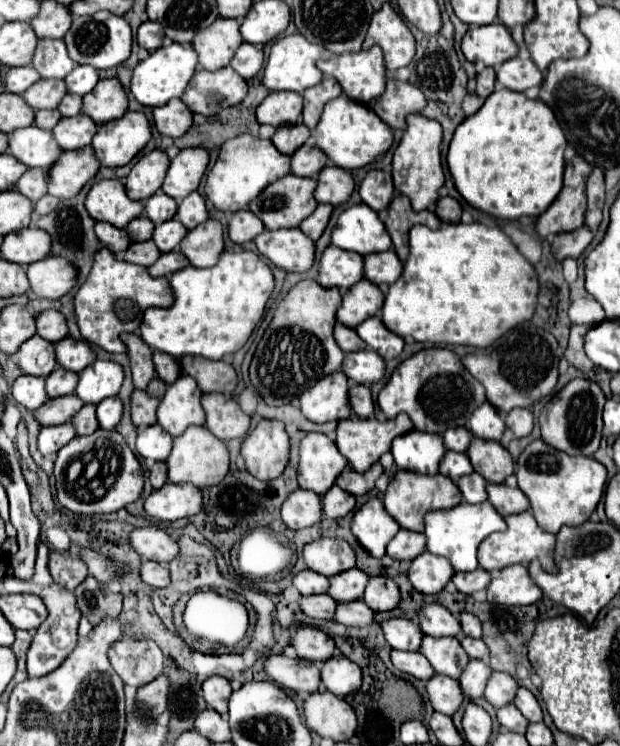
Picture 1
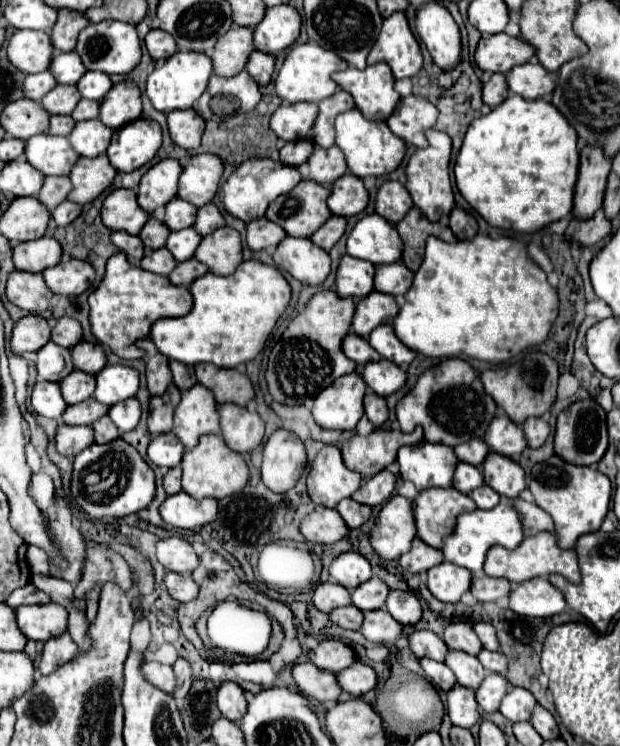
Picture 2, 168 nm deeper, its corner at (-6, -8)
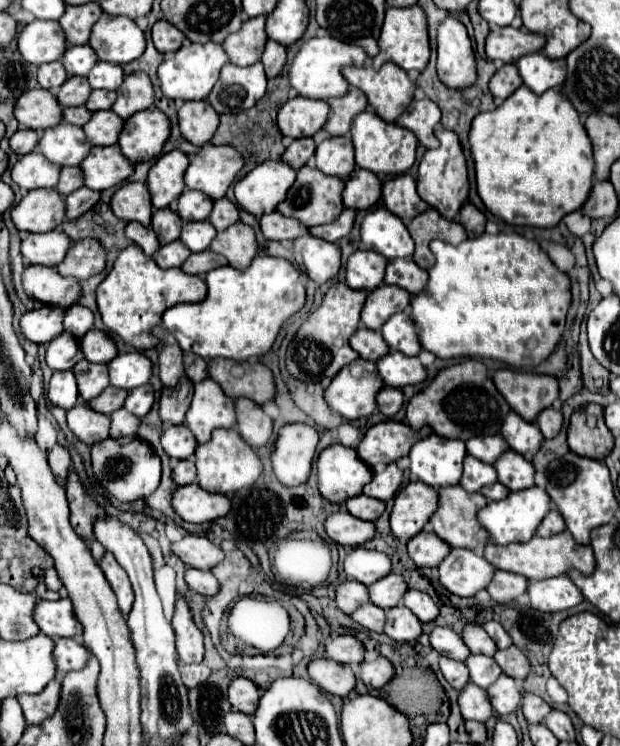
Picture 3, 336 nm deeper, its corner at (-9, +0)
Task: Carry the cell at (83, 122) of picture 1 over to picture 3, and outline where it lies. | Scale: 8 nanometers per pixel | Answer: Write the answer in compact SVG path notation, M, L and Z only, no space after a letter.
M111 109L107 111L95 111L89 119L87 125L83 125L83 131L89 139L91 145L115 145L117 137L123 129L123 119L119 119L119 115L115 115Z

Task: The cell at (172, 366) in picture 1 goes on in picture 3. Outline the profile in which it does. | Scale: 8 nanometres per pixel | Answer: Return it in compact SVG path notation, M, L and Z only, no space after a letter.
M185 355L183 357L183 365L185 365L185 375L193 381L193 383L199 383L207 377L207 361L199 355Z

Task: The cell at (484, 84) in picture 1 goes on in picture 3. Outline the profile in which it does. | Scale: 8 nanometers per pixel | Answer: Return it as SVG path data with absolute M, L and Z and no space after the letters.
M503 65L489 81L489 91L493 97L507 99L515 89L519 89L523 81L519 79L519 71L515 65Z

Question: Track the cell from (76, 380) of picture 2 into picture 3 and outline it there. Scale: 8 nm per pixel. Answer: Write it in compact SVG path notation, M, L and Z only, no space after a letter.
M87 359L79 361L73 369L73 375L79 385L79 395L83 401L97 397L109 383L107 383L107 367L105 365L95 365Z

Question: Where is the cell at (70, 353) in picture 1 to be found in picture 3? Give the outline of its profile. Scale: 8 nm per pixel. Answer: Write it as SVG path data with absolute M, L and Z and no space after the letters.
M91 329L79 343L85 359L91 363L109 363L117 355L115 341L107 333L97 329Z

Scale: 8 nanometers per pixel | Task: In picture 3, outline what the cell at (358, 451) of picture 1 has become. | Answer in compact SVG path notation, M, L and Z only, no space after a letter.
M381 421L371 429L367 429L361 443L357 445L357 455L369 467L379 463L389 465L399 457L405 457L411 445L417 443L421 437L427 437L429 433L431 433L429 427L413 431L405 423Z

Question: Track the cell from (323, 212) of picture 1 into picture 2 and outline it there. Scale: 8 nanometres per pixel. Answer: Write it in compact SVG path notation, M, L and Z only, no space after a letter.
M332 215L310 239L318 247L322 247L324 251L330 251L336 245L336 241L344 235L344 231L346 231L346 219L338 217L338 215Z

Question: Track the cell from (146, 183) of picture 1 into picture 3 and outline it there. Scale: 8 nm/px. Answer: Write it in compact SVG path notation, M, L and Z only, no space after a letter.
M171 151L161 155L155 165L149 169L147 187L151 193L151 203L157 209L169 207L177 195L183 191L183 175L189 165L189 159L181 151Z

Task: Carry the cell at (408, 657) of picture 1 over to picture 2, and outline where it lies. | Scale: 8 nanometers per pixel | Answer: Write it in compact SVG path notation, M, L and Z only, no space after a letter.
M420 659L420 665L422 665L426 677L442 691L450 691L456 685L456 677L452 675L450 667L446 667L446 663L438 663L432 659Z

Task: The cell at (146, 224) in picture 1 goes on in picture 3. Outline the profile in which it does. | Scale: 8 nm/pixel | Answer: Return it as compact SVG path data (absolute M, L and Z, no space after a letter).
M169 207L167 209L157 209L153 213L153 231L159 239L161 245L167 245L175 239L179 239L179 227L181 227L181 219L179 215L175 215L175 211L171 211Z

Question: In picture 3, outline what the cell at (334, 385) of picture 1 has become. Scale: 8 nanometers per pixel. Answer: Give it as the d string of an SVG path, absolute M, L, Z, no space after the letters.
M355 359L355 363L349 363L331 379L323 397L331 411L353 421L375 411L375 395L381 387L383 381L375 371L375 363Z

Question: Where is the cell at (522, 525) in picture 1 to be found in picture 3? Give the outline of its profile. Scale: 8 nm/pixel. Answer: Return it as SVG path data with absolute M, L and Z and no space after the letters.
M561 531L551 537L539 537L533 535L531 541L527 543L513 543L513 545L497 545L489 543L485 545L485 559L495 567L511 573L519 573L527 579L547 579L547 577L557 577L563 575L567 569L577 569L583 575L591 575L595 569L595 559L593 559L593 549L589 545L579 545L571 539L569 531Z

